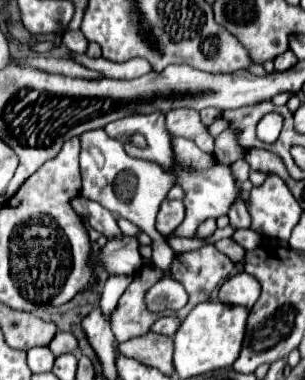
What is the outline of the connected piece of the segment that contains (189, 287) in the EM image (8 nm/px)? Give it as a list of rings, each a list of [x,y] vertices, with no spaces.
[[[213,245],[189,253],[177,253],[171,261],[169,273],[189,293],[189,303],[177,313],[175,311],[169,313],[177,315],[181,320],[185,319],[197,303],[211,299],[213,289],[219,287],[219,283],[229,277],[231,269],[233,267],[229,257],[219,253]]]

